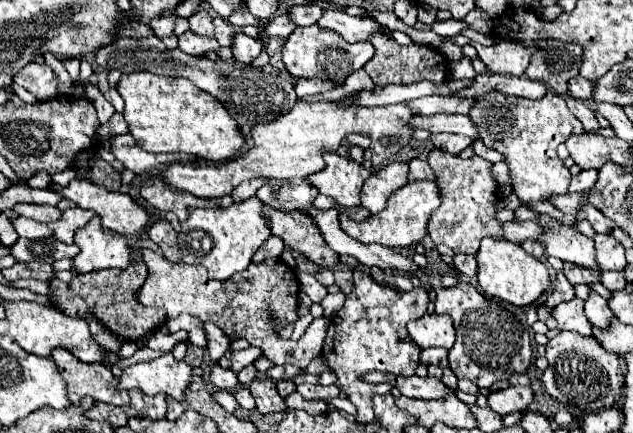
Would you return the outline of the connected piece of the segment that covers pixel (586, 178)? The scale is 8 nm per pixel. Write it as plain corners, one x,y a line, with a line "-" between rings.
595,169
581,171
581,175
573,177
573,181
569,185
569,193
587,193
595,187
595,183
597,183
597,171

